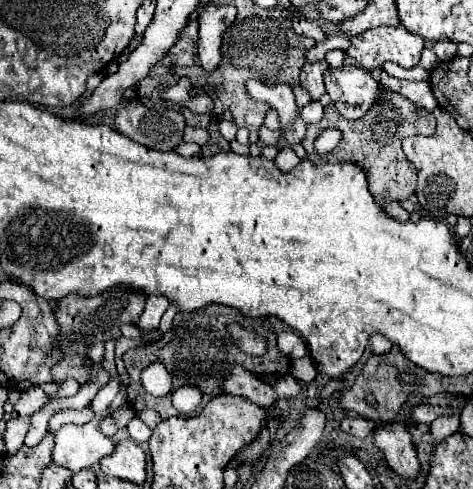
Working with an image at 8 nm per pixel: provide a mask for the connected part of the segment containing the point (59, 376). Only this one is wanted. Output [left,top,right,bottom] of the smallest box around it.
[52,288,146,384]

